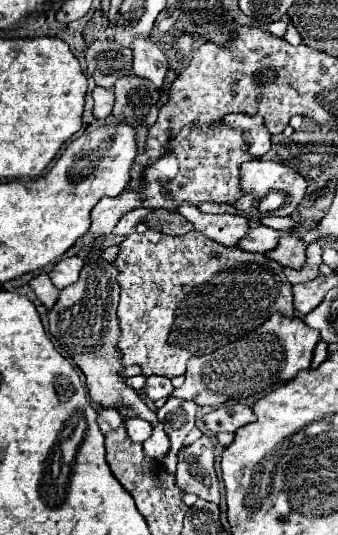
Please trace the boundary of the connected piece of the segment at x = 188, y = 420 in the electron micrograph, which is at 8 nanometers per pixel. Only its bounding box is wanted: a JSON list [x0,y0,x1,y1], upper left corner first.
[157,396,197,472]

